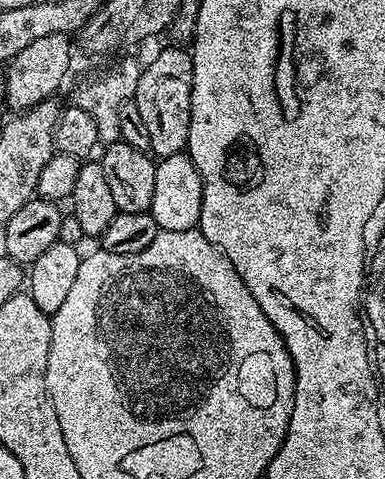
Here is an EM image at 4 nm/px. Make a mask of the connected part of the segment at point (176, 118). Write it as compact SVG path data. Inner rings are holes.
M171 44L160 50L141 69L135 101L150 132L150 151L157 159L181 153L190 136L190 100L192 99L191 53L183 45Z

